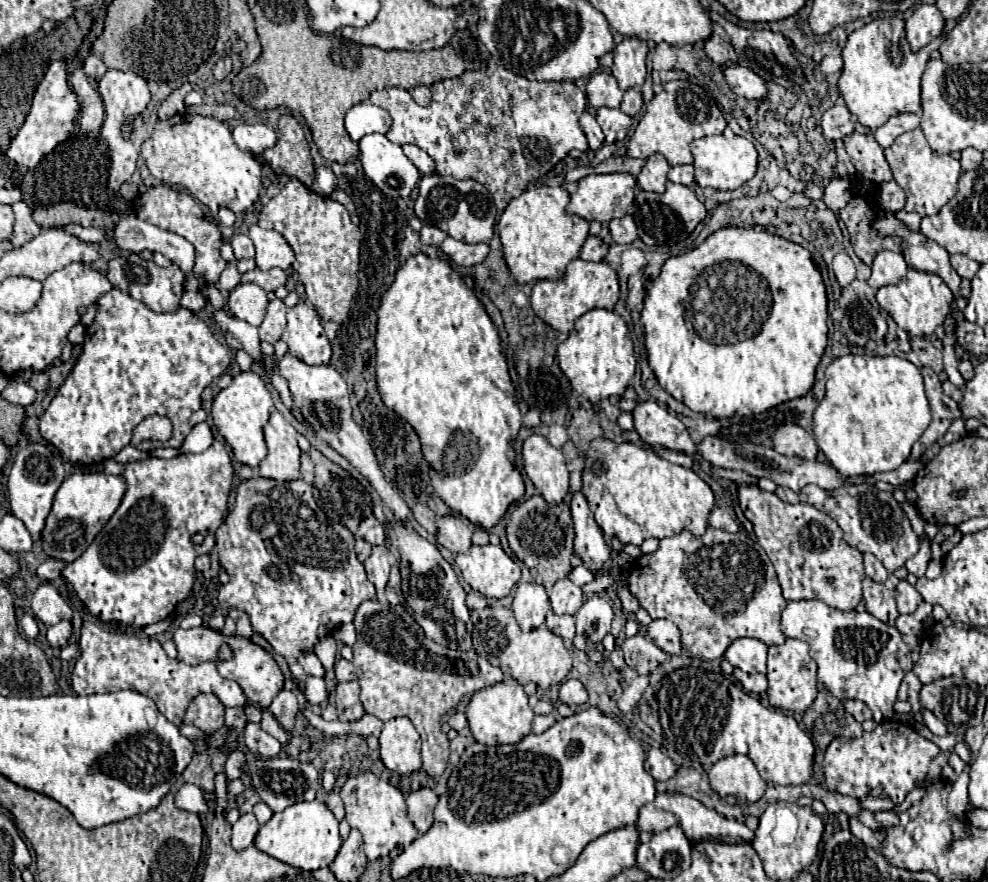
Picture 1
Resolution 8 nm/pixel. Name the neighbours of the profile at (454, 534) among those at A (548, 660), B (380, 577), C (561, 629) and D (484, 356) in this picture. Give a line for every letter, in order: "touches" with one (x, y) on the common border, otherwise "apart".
A: apart
B: apart
C: apart
D: touches (464, 519)

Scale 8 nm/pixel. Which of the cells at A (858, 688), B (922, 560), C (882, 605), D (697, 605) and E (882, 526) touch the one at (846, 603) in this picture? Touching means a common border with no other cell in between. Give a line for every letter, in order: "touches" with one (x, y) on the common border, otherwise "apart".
A: touches (823, 602)
B: apart
C: touches (862, 589)
D: touches (773, 568)
E: touches (835, 522)

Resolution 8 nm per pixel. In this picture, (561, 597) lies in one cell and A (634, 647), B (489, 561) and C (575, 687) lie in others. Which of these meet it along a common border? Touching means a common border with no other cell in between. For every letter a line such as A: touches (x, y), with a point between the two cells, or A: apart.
A: apart
B: apart
C: apart

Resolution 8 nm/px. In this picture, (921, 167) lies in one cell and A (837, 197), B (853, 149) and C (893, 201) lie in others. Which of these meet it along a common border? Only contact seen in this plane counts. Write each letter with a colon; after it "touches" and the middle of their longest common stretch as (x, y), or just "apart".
A: apart
B: touches (888, 164)
C: touches (903, 192)

